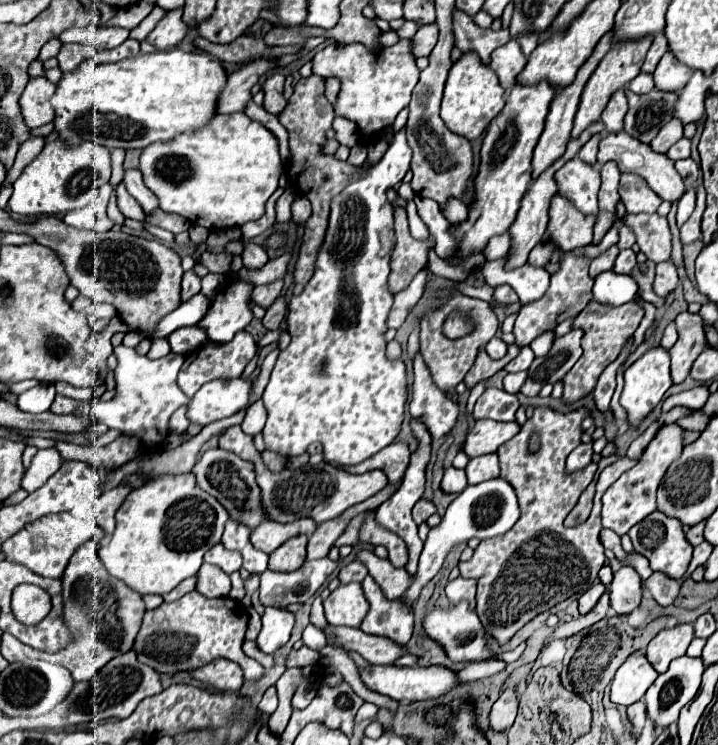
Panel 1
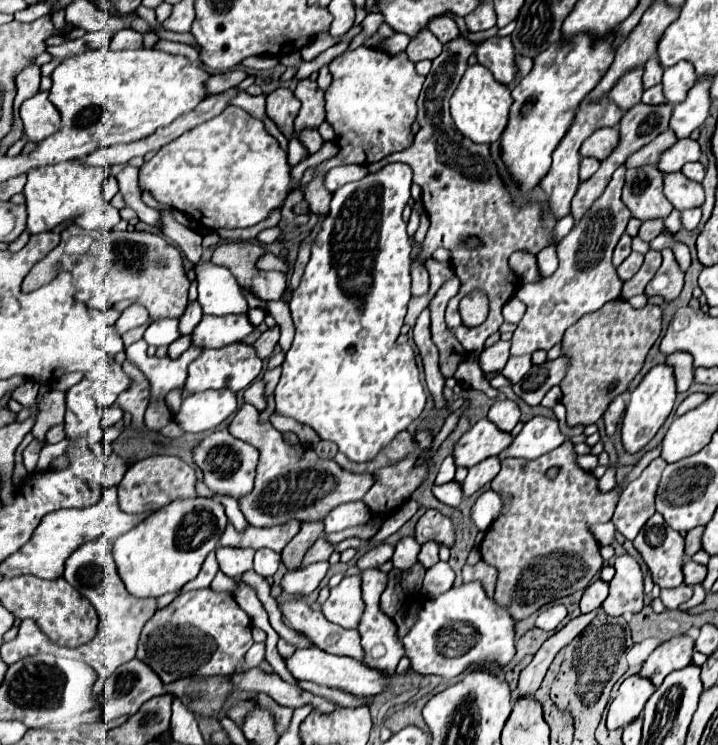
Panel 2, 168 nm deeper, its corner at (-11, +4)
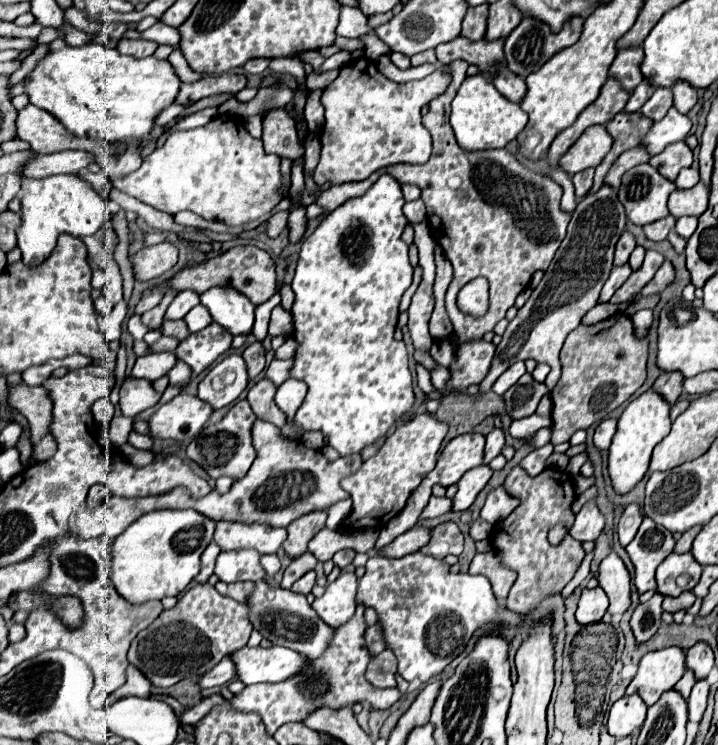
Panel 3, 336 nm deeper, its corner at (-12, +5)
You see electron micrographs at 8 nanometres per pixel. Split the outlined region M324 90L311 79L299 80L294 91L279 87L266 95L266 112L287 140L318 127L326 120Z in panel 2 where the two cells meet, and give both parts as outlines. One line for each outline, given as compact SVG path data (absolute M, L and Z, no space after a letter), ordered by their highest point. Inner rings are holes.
M305 78L299 80L294 93L295 97L302 103L294 120L294 134L298 135L302 131L318 129L326 120L324 90L319 88L316 81Z
M279 87L266 95L266 112L281 129L287 140L294 136L294 120L302 103L295 97L294 91L287 87Z

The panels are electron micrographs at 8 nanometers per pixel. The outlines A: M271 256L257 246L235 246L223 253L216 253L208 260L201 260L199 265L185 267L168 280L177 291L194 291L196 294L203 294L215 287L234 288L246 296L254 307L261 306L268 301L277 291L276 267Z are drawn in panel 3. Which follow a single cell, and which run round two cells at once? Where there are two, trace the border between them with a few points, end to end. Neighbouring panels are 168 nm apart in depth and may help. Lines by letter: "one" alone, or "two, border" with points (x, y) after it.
A: one

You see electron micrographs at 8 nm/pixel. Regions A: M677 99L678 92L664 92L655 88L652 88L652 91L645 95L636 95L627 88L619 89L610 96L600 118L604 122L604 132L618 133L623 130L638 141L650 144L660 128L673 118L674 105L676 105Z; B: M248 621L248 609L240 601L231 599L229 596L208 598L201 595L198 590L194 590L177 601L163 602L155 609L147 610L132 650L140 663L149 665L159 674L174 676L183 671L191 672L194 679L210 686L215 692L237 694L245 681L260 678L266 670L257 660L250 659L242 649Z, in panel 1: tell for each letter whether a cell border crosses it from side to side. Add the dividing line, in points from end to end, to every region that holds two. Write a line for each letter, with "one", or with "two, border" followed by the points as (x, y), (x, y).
A: two, border (625, 89), (628, 107), (623, 116), (623, 129)
B: two, border (190, 671), (212, 660), (226, 658), (232, 660), (241, 668), (245, 680)

